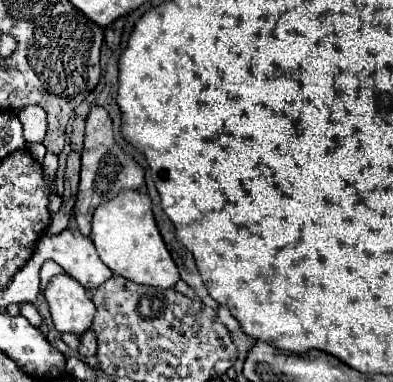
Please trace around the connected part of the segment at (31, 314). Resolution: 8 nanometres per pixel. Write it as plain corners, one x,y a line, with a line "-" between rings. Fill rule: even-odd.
22,302
22,304
20,304
20,314
26,316
26,318
32,322
32,325
41,326
42,318
30,302

